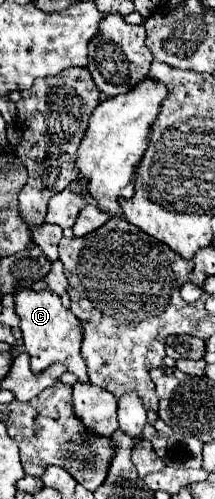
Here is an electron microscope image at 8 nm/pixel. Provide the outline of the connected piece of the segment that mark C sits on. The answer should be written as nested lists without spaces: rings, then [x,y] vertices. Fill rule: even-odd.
[[[16,290],[16,314],[20,316],[20,328],[26,352],[30,354],[30,366],[34,374],[44,372],[48,366],[60,362],[68,368],[68,372],[76,374],[76,378],[88,384],[88,368],[80,354],[82,342],[82,322],[62,306],[60,296],[48,290],[34,292],[34,290]]]

